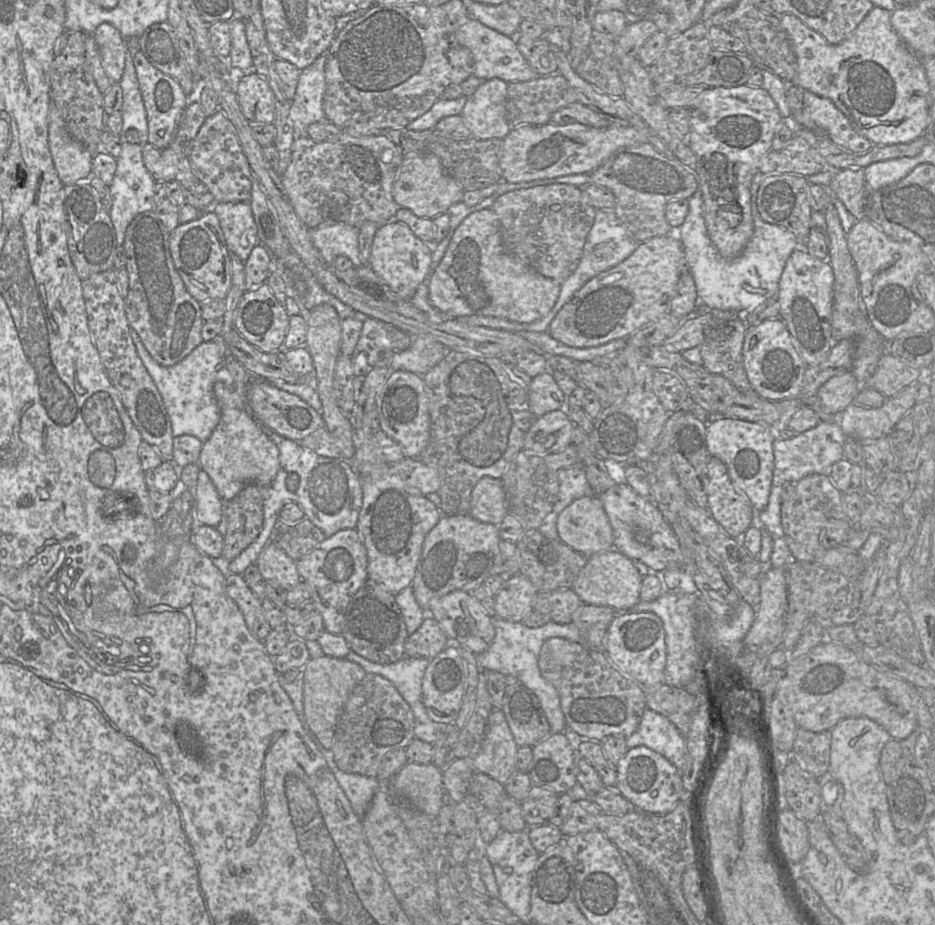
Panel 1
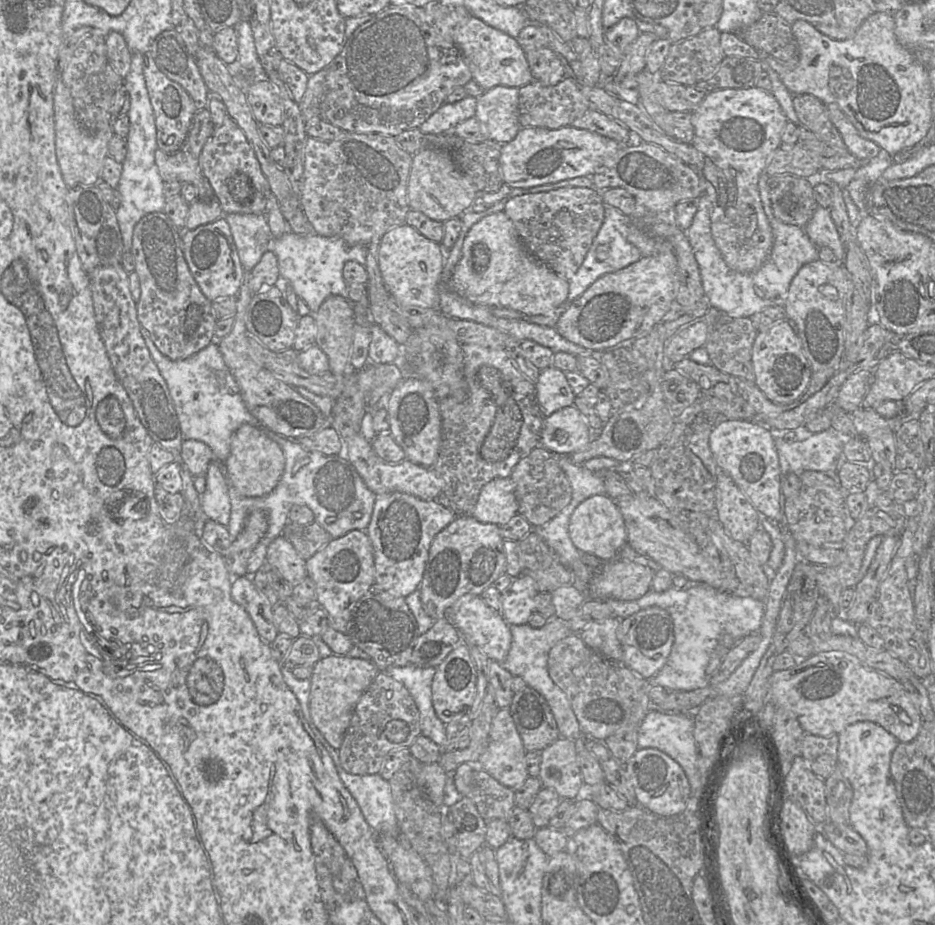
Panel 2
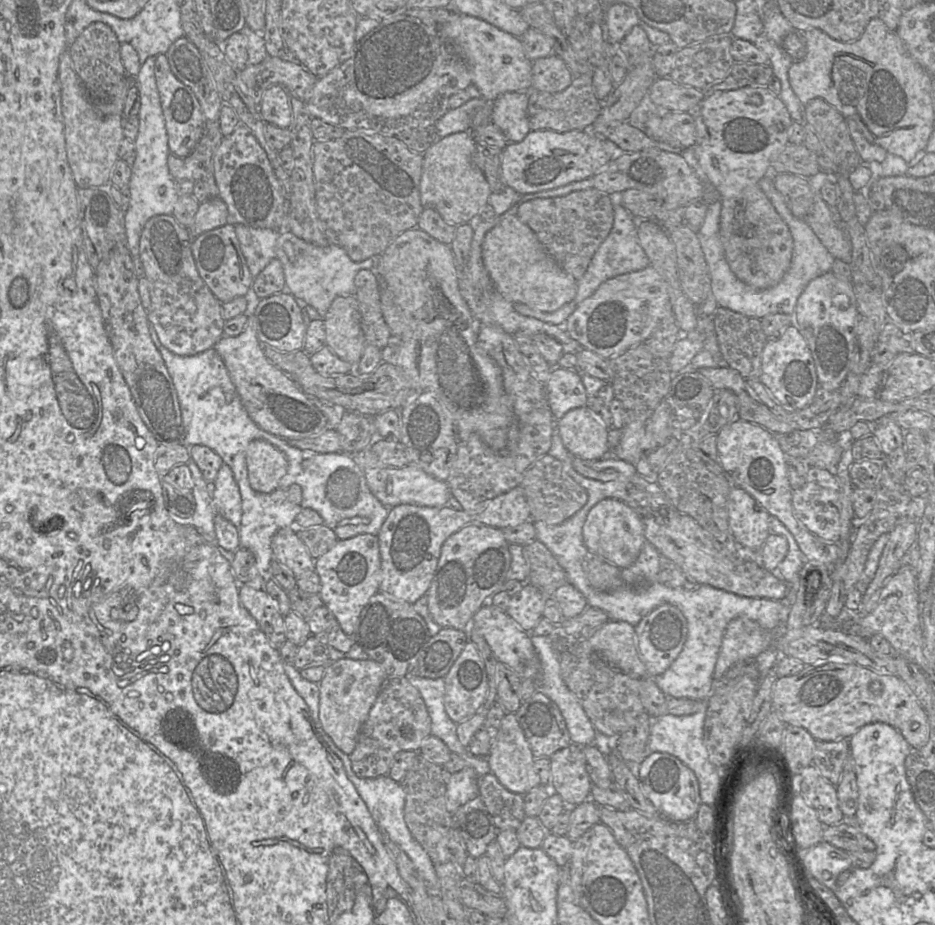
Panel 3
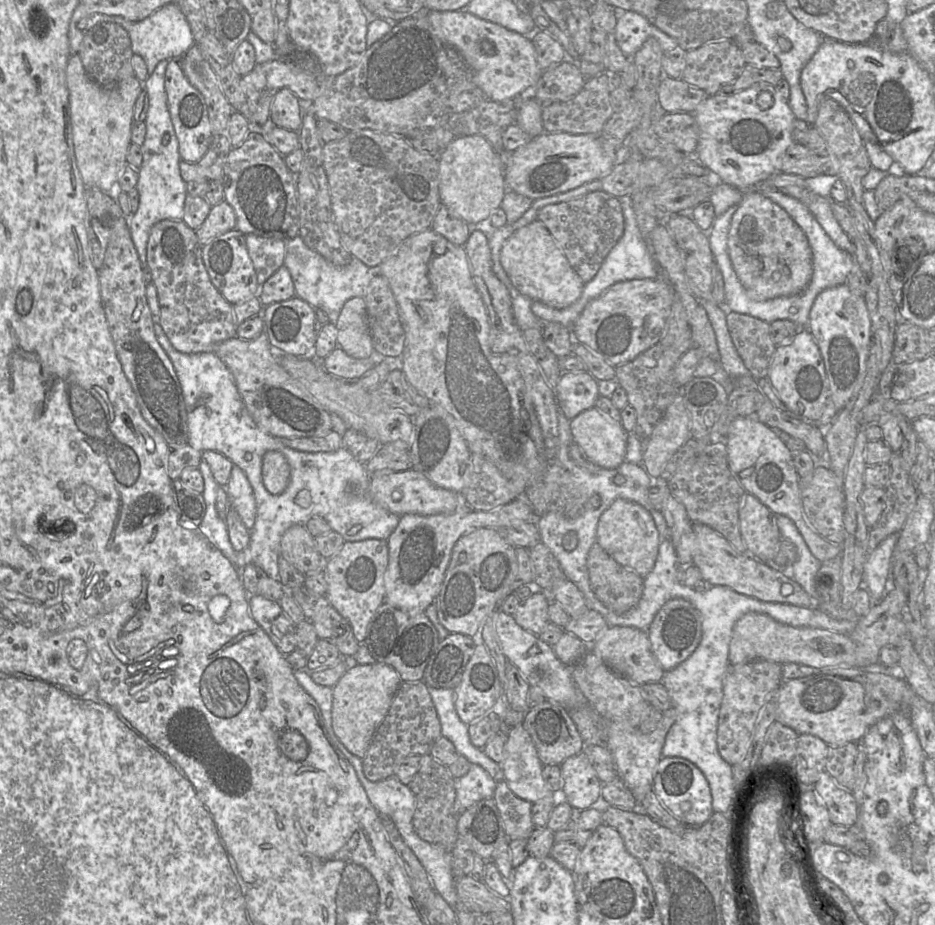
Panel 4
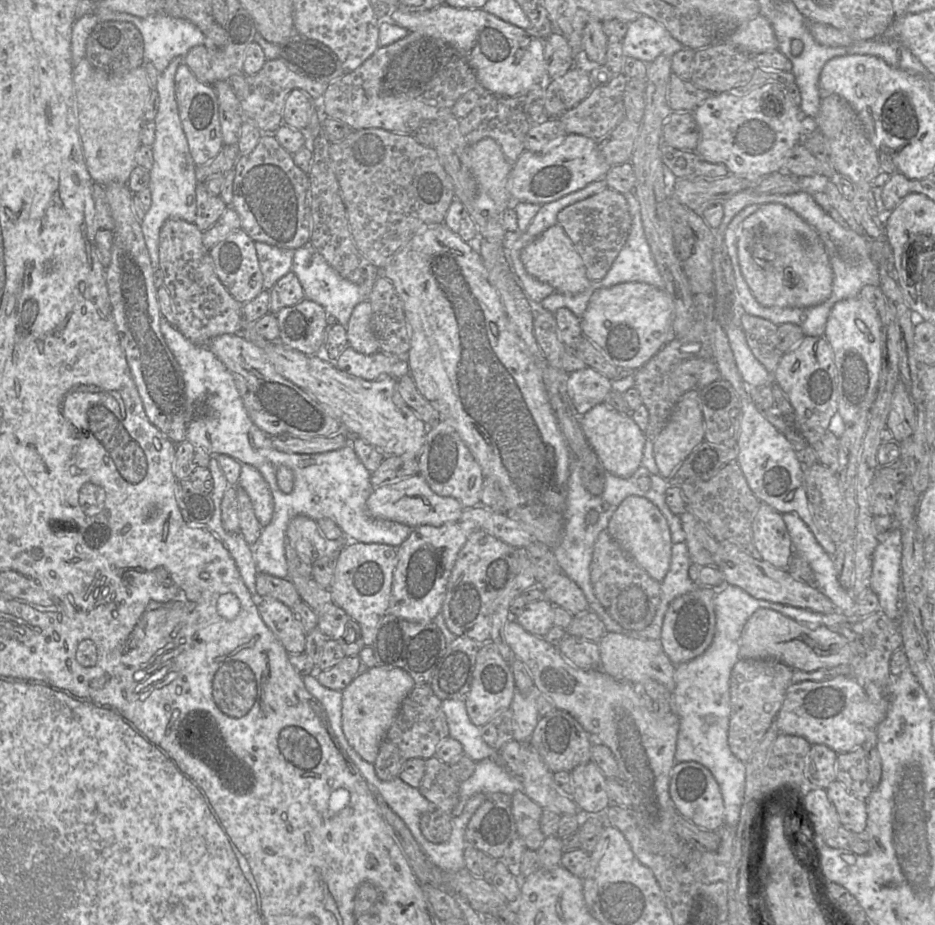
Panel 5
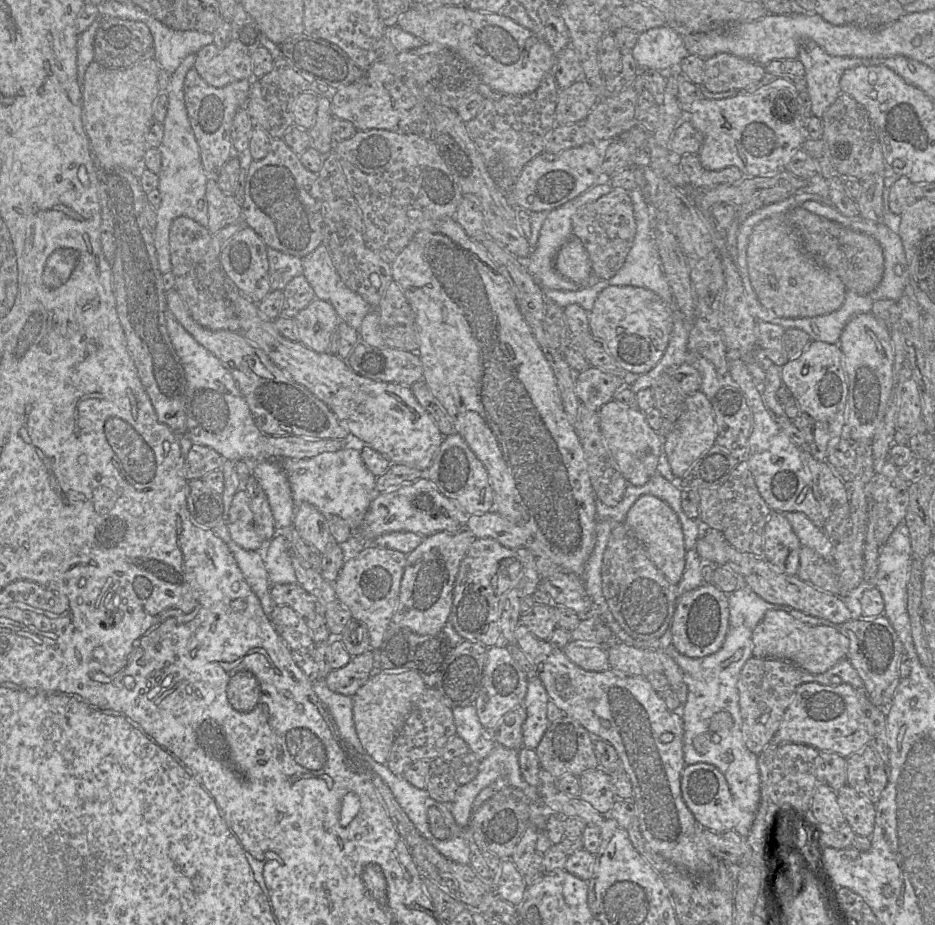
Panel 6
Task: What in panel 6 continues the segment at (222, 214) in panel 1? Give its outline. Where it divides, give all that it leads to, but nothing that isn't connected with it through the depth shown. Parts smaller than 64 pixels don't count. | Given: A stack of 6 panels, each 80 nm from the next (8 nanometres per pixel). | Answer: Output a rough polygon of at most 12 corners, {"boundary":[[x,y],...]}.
{"boundary":[[267,249],[271,290],[303,274],[302,259]]}

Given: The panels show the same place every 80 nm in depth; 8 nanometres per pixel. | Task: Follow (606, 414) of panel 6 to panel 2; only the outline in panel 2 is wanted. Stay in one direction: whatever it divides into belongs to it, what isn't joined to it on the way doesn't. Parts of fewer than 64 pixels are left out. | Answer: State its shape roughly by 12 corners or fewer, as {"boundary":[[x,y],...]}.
{"boundary":[[575,406],[543,420],[539,446],[570,455],[591,441]]}

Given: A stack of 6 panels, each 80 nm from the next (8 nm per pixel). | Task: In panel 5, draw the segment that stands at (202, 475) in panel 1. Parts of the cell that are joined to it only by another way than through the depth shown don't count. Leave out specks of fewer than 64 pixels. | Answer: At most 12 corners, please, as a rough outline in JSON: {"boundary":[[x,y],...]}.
{"boundary":[[242,464],[237,486],[247,493],[260,525],[273,515],[261,473]]}

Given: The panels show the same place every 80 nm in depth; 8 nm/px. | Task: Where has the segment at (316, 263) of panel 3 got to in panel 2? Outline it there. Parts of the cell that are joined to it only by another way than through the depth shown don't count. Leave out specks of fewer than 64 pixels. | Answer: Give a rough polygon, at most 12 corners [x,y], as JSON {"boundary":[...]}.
{"boundary":[[291,231],[272,238],[280,276],[313,313],[346,298],[344,264],[366,245]]}

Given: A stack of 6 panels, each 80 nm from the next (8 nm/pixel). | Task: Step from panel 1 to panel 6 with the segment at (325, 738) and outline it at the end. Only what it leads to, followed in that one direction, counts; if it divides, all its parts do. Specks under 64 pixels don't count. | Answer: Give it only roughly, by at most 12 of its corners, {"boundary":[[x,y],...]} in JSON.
{"boundary":[[410,670],[374,672],[352,697],[365,753],[386,764],[427,688]]}

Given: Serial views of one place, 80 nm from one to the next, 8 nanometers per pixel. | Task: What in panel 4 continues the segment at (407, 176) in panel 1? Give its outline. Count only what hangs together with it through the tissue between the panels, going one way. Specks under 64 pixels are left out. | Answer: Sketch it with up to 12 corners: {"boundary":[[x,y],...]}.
{"boundary":[[457,136],[437,156],[441,206],[474,225],[508,190],[499,152]]}

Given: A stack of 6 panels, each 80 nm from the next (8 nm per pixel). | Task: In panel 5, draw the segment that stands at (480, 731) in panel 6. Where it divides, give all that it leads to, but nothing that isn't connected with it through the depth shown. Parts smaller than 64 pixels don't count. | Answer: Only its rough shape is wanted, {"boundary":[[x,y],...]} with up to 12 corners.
{"boundary":[[443,700],[449,737],[476,763],[498,760],[464,701]]}

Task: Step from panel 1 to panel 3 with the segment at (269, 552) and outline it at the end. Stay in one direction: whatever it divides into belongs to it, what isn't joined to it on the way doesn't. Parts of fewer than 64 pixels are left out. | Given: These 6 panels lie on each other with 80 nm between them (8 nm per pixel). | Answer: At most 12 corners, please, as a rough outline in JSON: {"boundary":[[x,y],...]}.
{"boundary":[[295,529],[272,539],[273,560],[296,577],[315,570],[315,559]]}

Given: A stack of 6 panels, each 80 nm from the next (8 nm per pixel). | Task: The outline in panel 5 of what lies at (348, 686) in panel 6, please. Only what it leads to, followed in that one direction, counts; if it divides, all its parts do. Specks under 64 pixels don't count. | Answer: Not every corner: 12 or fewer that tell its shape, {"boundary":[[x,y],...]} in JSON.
{"boundary":[[346,656],[315,671],[324,687],[342,692],[364,669],[358,656]]}

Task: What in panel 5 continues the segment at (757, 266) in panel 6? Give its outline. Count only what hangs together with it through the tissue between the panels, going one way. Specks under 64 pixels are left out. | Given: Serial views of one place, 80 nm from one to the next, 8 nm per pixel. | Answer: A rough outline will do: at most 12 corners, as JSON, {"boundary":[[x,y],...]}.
{"boundary":[[780,203],[739,225],[738,262],[768,307],[818,305],[833,272]]}

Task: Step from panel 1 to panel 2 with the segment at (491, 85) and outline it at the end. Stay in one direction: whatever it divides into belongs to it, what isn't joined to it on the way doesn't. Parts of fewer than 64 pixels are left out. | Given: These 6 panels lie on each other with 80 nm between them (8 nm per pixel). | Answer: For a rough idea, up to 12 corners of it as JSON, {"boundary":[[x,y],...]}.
{"boundary":[[498,85],[477,98],[488,140],[505,144],[521,125],[519,88]]}

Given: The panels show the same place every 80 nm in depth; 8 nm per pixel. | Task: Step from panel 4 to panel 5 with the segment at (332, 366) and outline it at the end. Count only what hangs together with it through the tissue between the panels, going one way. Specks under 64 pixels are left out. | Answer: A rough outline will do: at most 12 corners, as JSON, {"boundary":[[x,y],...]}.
{"boundary":[[348,347],[333,363],[365,380],[409,374],[405,356]]}

